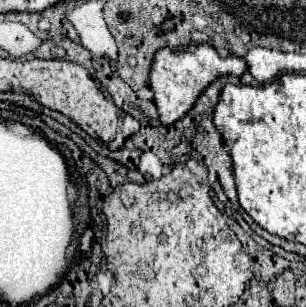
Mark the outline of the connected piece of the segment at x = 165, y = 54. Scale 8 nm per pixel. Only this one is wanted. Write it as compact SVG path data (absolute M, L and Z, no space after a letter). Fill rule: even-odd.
M188 46L184 50L164 48L156 52L152 72L150 72L150 90L154 92L154 104L160 112L160 122L164 126L180 120L200 98L200 94L220 76L242 76L246 72L246 62L236 56L222 58L212 46Z

